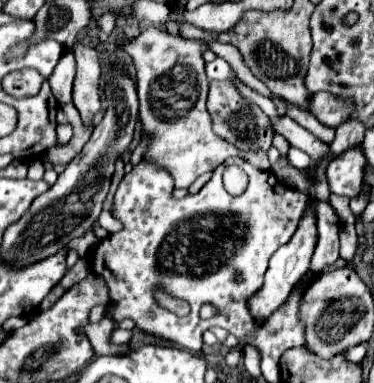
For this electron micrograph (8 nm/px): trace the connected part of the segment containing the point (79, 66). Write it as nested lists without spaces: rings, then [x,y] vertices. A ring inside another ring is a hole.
[[[78,43],[74,47],[74,55],[76,55],[76,79],[74,79],[72,101],[80,111],[82,123],[88,127],[92,125],[92,119],[102,105],[98,51],[94,47]]]

